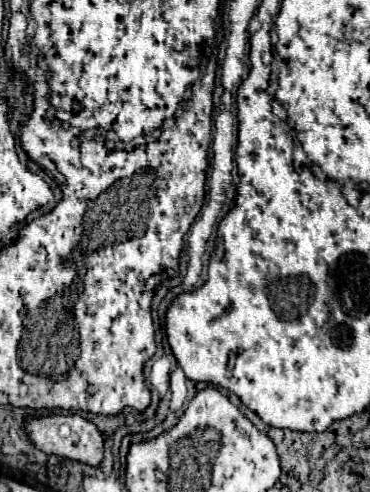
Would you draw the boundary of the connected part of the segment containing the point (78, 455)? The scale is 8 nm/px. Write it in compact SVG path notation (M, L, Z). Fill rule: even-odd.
M30 415L24 419L24 429L28 431L28 437L32 439L32 443L48 455L58 455L58 457L82 461L92 467L102 463L104 437L100 435L100 431L94 423L90 423L88 419L84 419L80 415L48 415L48 417Z

